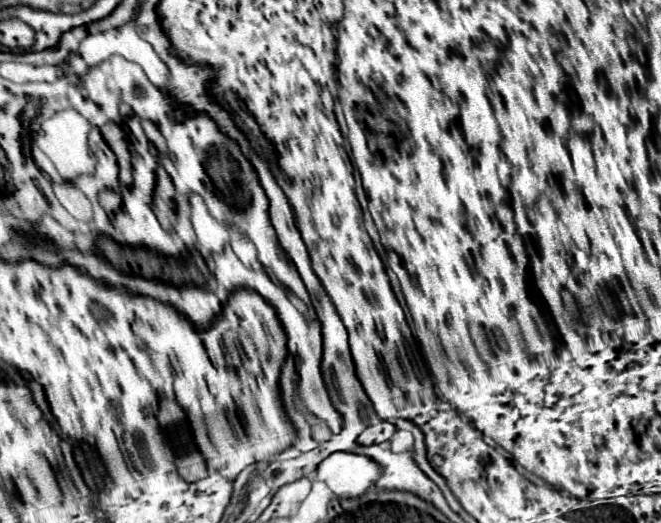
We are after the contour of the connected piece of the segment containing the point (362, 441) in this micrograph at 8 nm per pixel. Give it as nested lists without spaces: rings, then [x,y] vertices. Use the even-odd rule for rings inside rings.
[[[379,421],[377,425],[371,425],[367,427],[359,437],[357,437],[357,443],[359,445],[373,445],[373,443],[383,443],[387,441],[391,435],[395,433],[395,427],[387,421]]]

